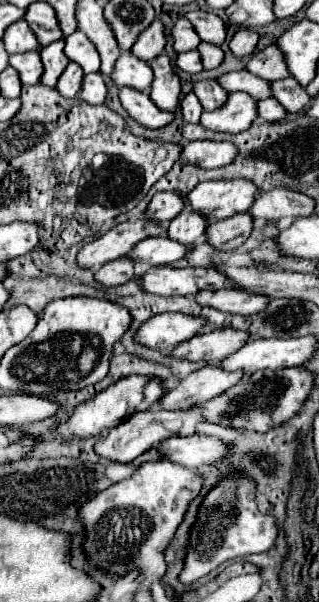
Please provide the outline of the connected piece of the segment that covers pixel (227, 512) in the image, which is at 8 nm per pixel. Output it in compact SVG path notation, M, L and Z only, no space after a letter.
M229 477L219 481L219 485L205 497L201 503L197 521L191 529L189 539L189 551L185 559L185 569L179 575L179 579L187 585L197 581L199 577L213 571L217 565L251 553L263 553L269 547L273 547L279 531L277 521L273 515L263 515L257 511L257 505L253 501L255 483L243 477Z

